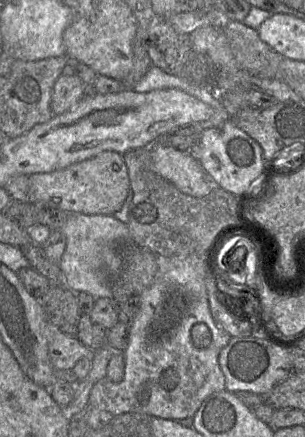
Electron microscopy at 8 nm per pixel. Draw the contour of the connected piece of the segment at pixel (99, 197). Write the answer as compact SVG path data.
M104 151L91 159L87 159L66 168L49 173L35 173L28 176L30 199L35 206L48 206L70 213L85 215L114 215L123 206L131 188L128 168L123 154L115 151Z

